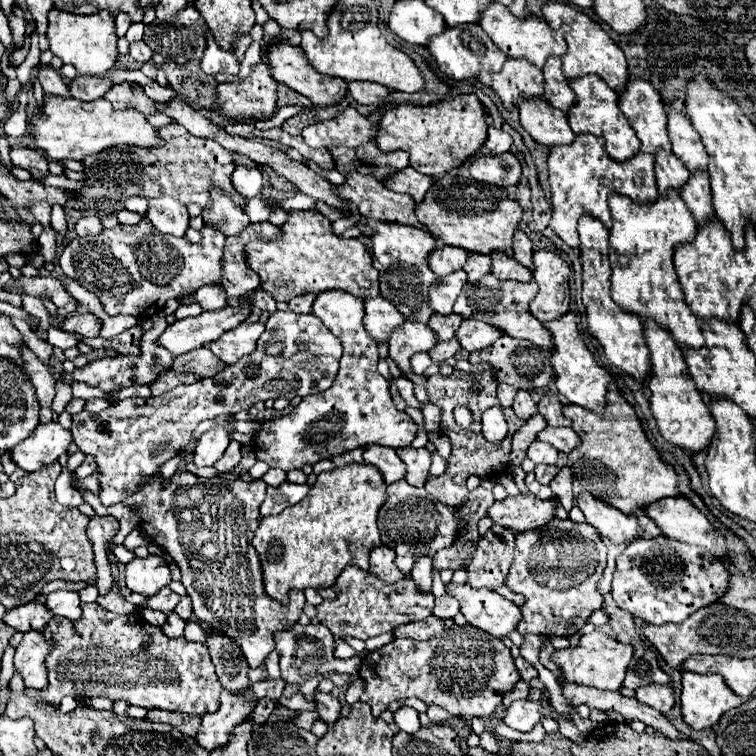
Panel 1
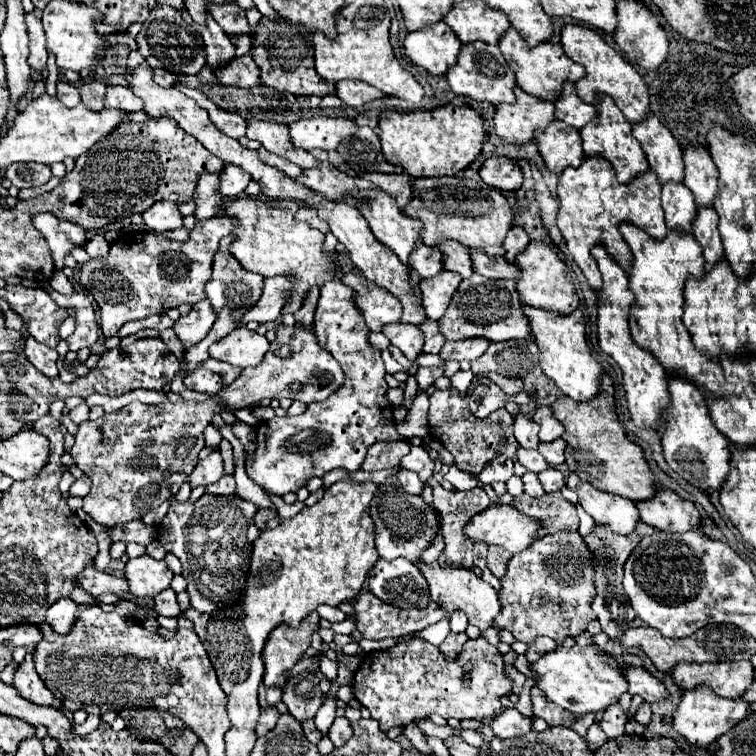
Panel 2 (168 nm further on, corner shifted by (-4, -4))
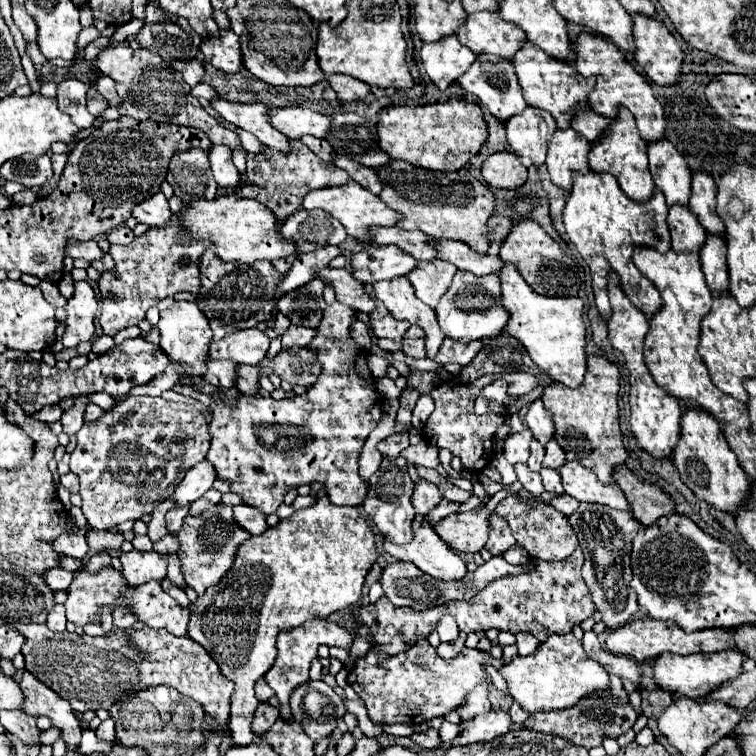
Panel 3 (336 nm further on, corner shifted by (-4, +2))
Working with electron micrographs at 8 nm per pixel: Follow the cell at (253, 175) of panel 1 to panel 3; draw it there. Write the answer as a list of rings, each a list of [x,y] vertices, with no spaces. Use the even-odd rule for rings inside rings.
[[[211,146],[209,164],[213,170],[213,176],[221,188],[235,190],[239,184],[239,172],[231,162],[231,148],[229,146]]]

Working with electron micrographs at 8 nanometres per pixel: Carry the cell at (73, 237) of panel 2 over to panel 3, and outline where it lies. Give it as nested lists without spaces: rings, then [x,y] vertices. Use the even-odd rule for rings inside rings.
[[[89,240],[89,242],[77,242],[75,246],[67,246],[67,256],[95,262],[95,260],[103,260],[105,252],[99,248],[99,244],[95,240]]]

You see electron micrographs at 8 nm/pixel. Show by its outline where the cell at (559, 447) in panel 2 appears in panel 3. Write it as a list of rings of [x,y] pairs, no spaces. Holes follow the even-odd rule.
[[[555,440],[547,442],[547,444],[545,444],[543,466],[545,466],[545,468],[555,468],[555,470],[557,470],[557,468],[563,466],[563,462],[565,462],[565,454],[563,454],[561,446],[559,446]]]

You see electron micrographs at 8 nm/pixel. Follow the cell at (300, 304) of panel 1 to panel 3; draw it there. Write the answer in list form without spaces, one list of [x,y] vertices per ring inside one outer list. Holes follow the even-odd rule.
[[[313,278],[301,288],[295,288],[283,298],[277,300],[277,310],[291,320],[291,324],[301,324],[307,328],[315,328],[321,322],[323,310],[327,308],[323,300],[323,282]]]

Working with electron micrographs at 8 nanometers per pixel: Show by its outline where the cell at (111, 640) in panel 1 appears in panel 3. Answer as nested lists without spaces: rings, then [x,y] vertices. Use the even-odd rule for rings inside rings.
[[[15,622],[11,628],[25,636],[25,644],[21,650],[21,654],[25,656],[25,670],[35,674],[37,680],[41,680],[63,700],[67,700],[75,712],[83,714],[87,710],[109,708],[117,700],[127,698],[127,694],[165,684],[177,688],[181,694],[197,700],[203,706],[203,710],[225,732],[221,750],[227,750],[229,698],[233,694],[233,682],[221,674],[215,660],[203,650],[203,646],[197,646],[191,638],[177,638],[167,630],[143,628],[131,634],[135,644],[145,650],[145,654],[141,654],[129,648],[127,638],[119,630],[103,638],[65,632],[63,638],[61,632],[51,632],[45,624]]]

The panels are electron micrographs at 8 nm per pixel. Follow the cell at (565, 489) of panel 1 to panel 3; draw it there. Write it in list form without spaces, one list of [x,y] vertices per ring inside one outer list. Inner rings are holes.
[[[507,496],[501,500],[495,508],[503,518],[509,522],[509,528],[521,548],[527,550],[527,554],[535,560],[545,560],[545,562],[555,562],[567,558],[577,546],[577,536],[575,530],[569,526],[567,516],[557,512],[553,506],[545,502],[519,502],[517,496]]]

